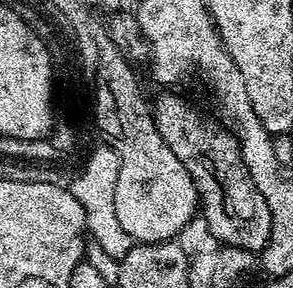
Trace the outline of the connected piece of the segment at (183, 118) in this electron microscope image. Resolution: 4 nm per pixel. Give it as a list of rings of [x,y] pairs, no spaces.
[[[174,93],[164,94],[155,105],[153,102],[152,112],[164,143],[192,175],[198,189],[200,217],[206,220],[214,241],[257,254],[266,246],[270,234],[270,212],[248,175],[248,167],[244,167],[237,136],[231,130],[229,133],[218,125],[209,125],[184,98]]]

